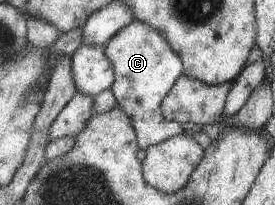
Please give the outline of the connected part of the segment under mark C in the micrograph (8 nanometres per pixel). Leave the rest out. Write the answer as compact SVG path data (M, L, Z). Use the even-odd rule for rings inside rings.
M133 19L131 24L112 36L105 46L105 54L115 67L115 80L110 89L116 95L119 106L132 119L140 148L146 149L185 132L187 127L166 119L160 107L172 86L184 76L183 59L168 39L149 23Z

